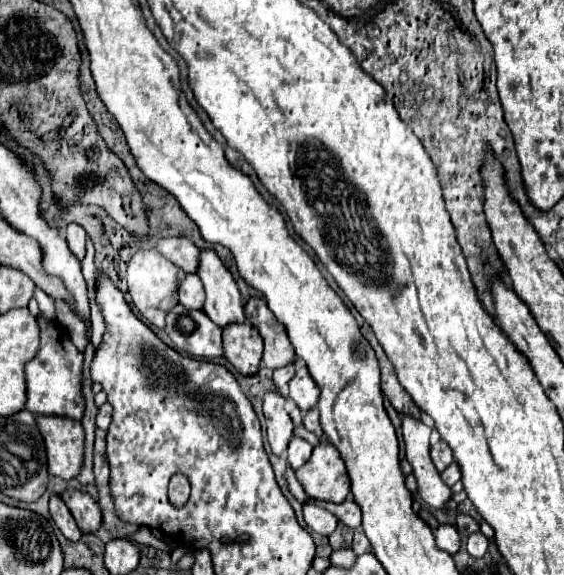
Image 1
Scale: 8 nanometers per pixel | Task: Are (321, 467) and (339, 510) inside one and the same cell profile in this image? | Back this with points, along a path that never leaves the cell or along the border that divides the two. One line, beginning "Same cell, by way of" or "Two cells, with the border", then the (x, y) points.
Two cells, with the border (309, 497), (322, 501), (332, 502), (335, 504), (343, 503), (345, 500), (347, 500), (347, 498), (349, 498)

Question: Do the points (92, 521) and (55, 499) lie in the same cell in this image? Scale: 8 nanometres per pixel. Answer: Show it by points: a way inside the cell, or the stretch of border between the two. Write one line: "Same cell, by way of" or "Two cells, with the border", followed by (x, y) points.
Two cells, with the border (61, 494), (63, 502), (66, 503), (68, 509), (72, 512), (83, 534)

